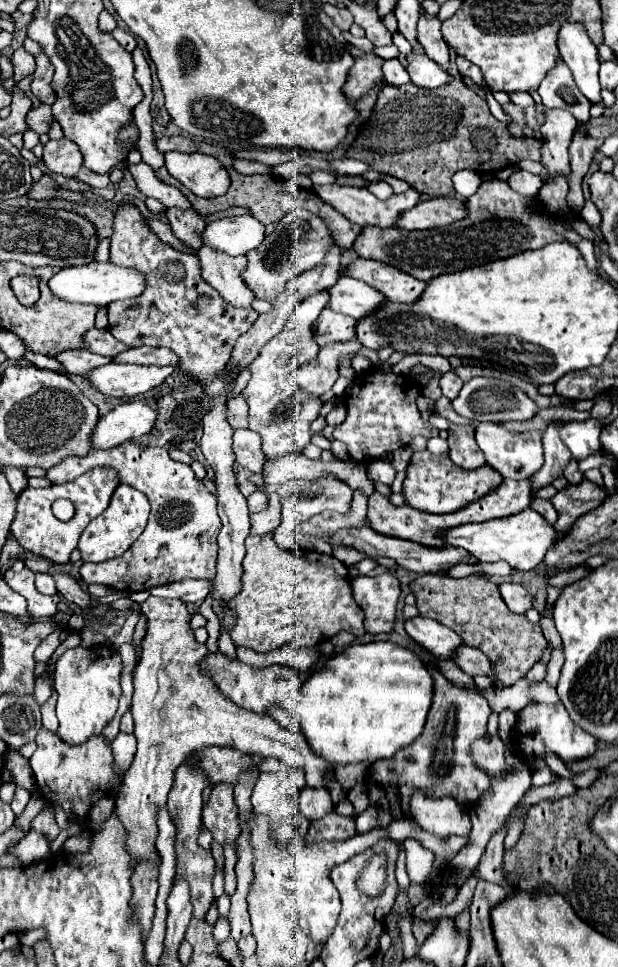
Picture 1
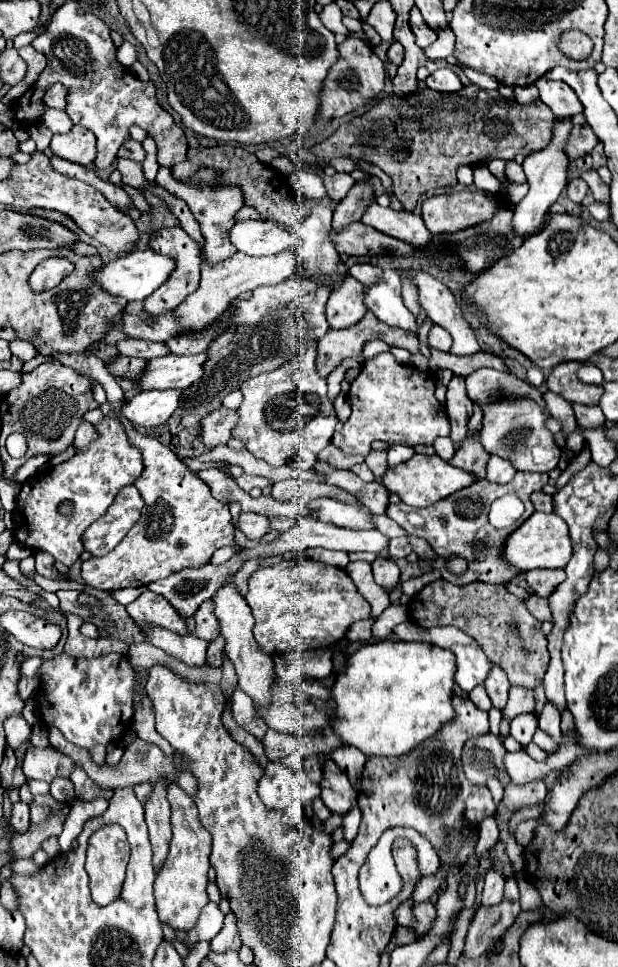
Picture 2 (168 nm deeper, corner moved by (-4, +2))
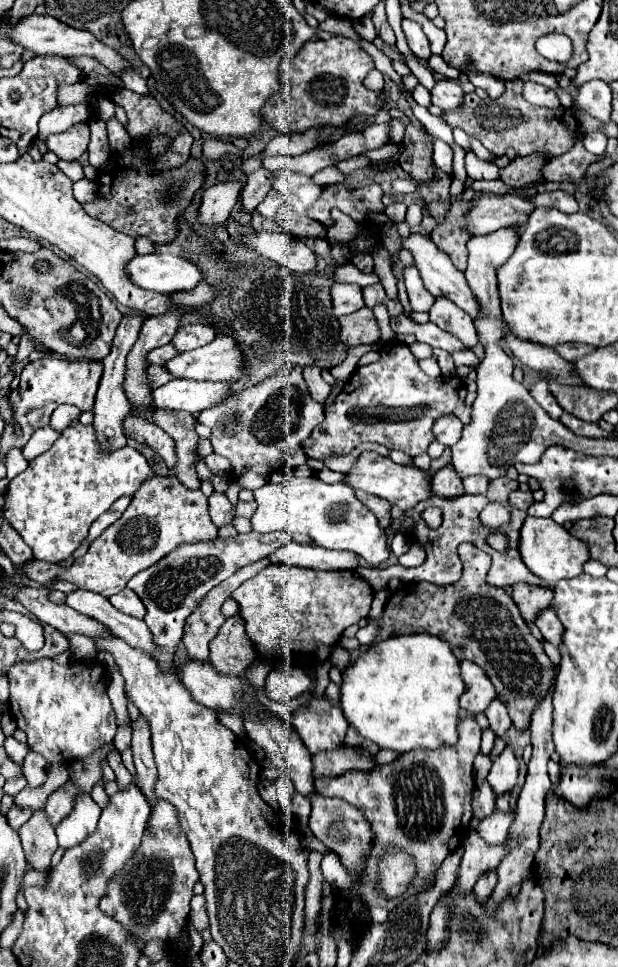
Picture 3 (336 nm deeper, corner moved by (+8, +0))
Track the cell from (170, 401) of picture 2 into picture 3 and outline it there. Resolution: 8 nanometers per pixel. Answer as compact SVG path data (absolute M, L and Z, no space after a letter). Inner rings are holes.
M170 380L168 384L152 390L152 408L202 412L232 396L226 382L198 382L198 380Z

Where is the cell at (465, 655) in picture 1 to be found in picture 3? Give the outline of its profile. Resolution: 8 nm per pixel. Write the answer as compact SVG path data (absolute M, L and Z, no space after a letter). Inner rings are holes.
M494 698L490 702L490 706L486 708L486 718L490 722L490 728L496 732L496 736L504 736L506 730L510 728L510 724L512 724L512 720L510 720L504 704L500 704L498 698Z

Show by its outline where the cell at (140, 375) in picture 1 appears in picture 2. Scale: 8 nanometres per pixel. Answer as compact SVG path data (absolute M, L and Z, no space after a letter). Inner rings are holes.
M168 354L164 358L148 360L148 366L142 374L142 388L144 390L166 390L166 388L188 388L190 384L198 382L204 374L204 362L208 354L194 354L194 356L178 356Z

